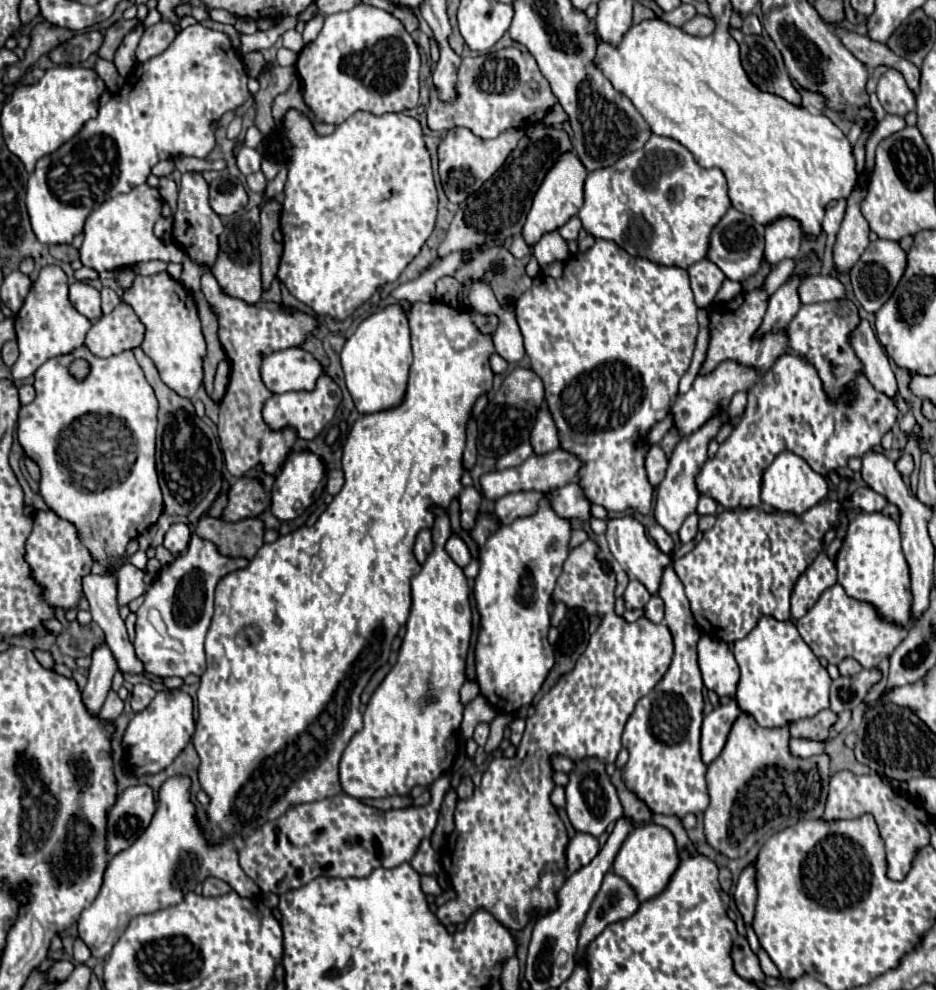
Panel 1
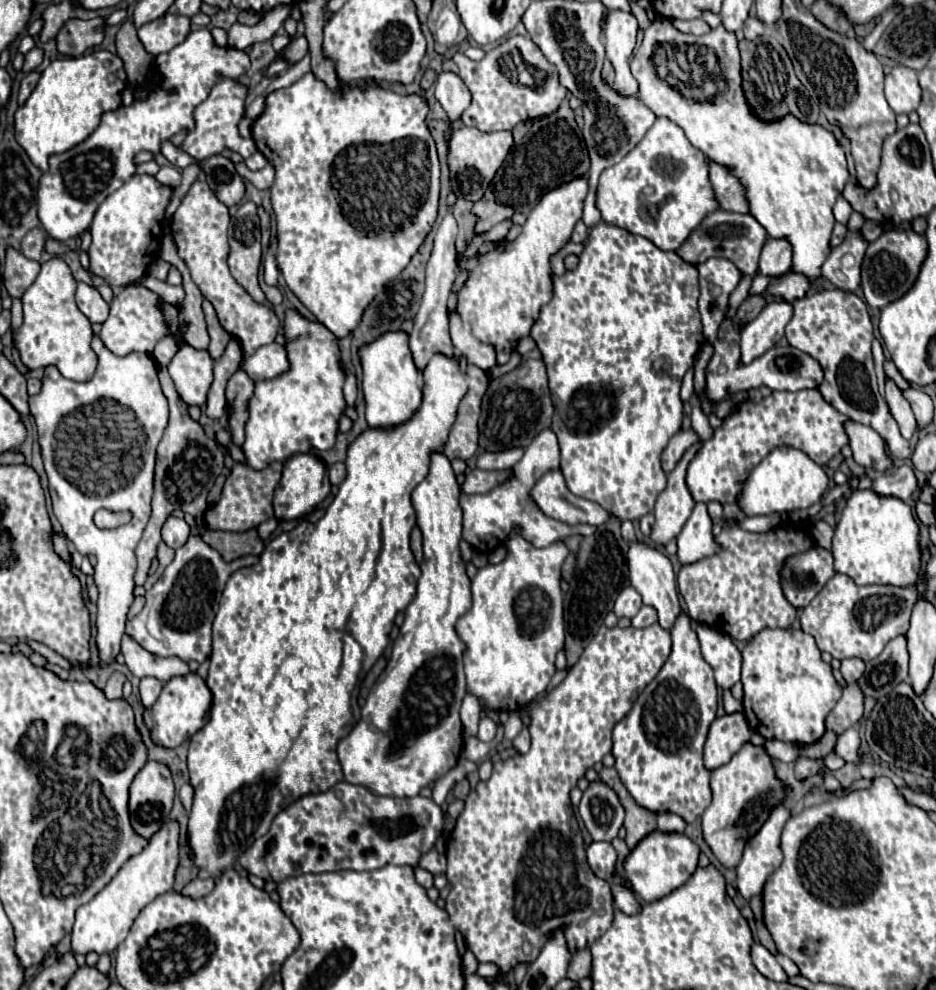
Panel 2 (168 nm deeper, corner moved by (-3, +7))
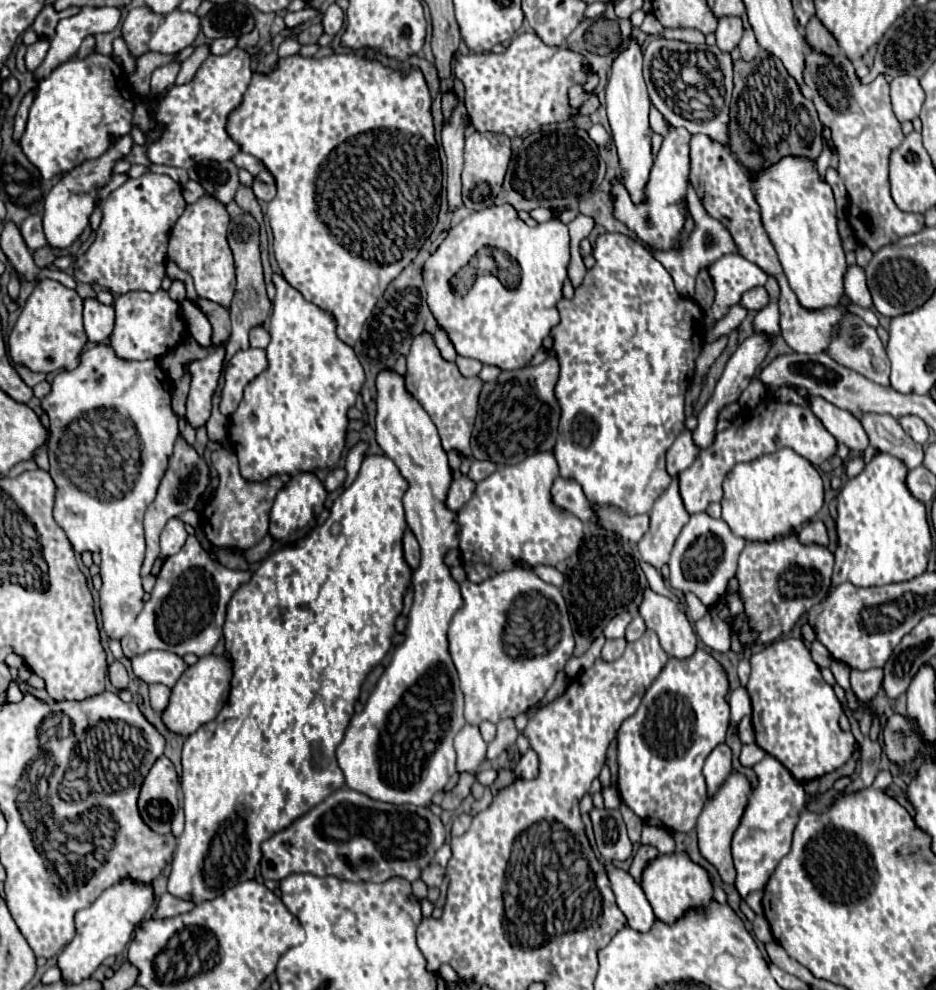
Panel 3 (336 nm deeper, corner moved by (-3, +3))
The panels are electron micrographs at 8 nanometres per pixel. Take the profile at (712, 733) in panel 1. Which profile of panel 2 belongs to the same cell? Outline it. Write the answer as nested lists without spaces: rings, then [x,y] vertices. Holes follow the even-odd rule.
[[[741,711],[717,717],[711,723],[705,741],[705,767],[717,769],[719,765],[727,763],[751,735],[753,731],[749,729],[747,719]]]

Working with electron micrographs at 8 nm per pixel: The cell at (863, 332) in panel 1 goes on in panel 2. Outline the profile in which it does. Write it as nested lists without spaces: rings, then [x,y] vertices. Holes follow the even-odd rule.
[[[885,377],[885,399],[889,403],[889,409],[899,425],[899,431],[905,439],[911,439],[915,429],[917,429],[917,421],[913,417],[911,405],[909,401],[903,397],[903,391],[897,387],[897,383],[891,377]]]

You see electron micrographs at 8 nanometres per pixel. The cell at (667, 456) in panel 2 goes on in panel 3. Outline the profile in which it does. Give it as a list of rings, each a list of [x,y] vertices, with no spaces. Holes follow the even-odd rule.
[[[681,431],[675,439],[675,443],[667,451],[667,473],[675,477],[683,469],[687,469],[697,457],[697,449],[693,449],[691,431]]]

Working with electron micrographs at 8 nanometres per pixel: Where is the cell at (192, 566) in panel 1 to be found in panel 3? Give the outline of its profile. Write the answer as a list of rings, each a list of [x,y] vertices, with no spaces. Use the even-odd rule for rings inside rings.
[[[187,537],[183,549],[165,559],[151,591],[151,599],[145,603],[131,631],[121,639],[125,657],[131,659],[151,649],[171,651],[179,657],[187,653],[197,657],[211,655],[213,647],[223,635],[227,603],[233,593],[249,579],[249,571],[225,569],[221,563],[209,559],[197,537]]]

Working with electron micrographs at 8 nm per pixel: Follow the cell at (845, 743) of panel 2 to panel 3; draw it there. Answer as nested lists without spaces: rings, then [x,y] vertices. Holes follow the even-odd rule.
[[[779,639],[751,655],[751,677],[747,691],[753,703],[753,729],[757,745],[781,761],[795,781],[815,781],[841,765],[853,753],[855,737],[839,727],[841,703],[819,673],[807,645],[801,639]]]

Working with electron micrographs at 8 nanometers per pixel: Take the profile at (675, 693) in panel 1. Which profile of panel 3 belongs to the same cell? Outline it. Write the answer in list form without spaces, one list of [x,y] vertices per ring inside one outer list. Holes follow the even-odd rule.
[[[697,649],[697,653],[685,661],[673,661],[673,657],[667,661],[667,665],[663,667],[661,675],[653,681],[653,685],[647,689],[643,701],[641,701],[641,707],[637,709],[635,715],[631,715],[629,719],[623,721],[623,725],[619,727],[619,733],[617,733],[617,761],[619,761],[619,777],[617,777],[617,791],[619,791],[619,797],[625,801],[625,805],[639,817],[643,819],[643,823],[647,825],[653,825],[653,827],[661,827],[661,829],[669,829],[669,831],[681,831],[681,833],[689,833],[695,823],[697,823],[697,817],[707,801],[707,787],[705,787],[705,777],[701,773],[703,769],[703,763],[705,759],[709,757],[709,753],[725,741],[727,737],[727,727],[729,727],[729,703],[727,703],[727,693],[729,693],[729,681],[727,681],[727,673],[723,669],[723,665],[719,661],[713,659],[713,655]]]

